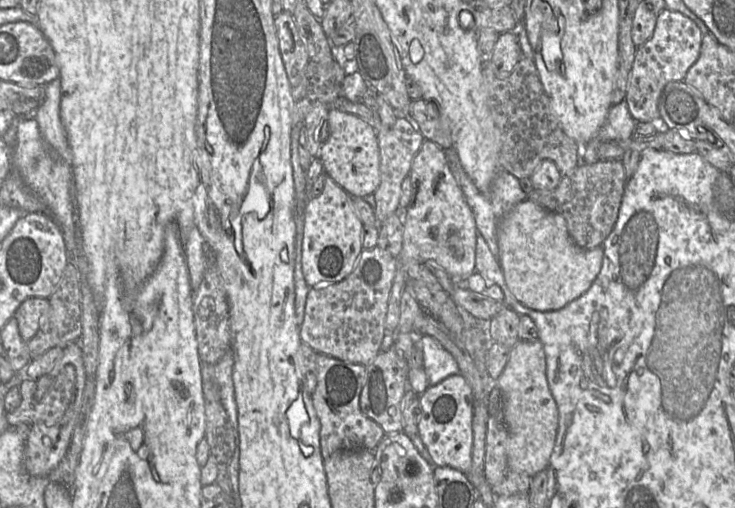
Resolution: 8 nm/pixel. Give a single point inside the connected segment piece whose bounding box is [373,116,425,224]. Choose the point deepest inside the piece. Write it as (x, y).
(398, 146)

